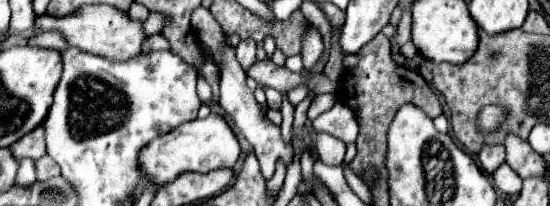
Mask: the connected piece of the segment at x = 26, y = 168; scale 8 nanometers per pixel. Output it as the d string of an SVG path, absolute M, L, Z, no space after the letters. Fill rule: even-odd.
M23 159L17 173L17 185L29 185L35 181L35 163L31 159Z

